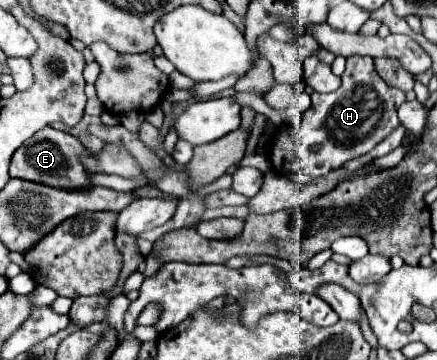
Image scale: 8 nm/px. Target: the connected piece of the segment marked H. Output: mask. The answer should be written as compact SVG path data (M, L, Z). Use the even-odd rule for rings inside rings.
M351 55L347 57L347 69L341 75L341 87L325 95L313 93L311 99L313 105L303 115L303 123L295 127L295 141L283 149L277 145L275 153L271 151L271 163L277 171L323 177L329 171L339 169L343 163L365 155L399 125L397 109L405 101L405 93L389 87L377 75L371 57ZM313 143L321 143L323 149L311 153Z

